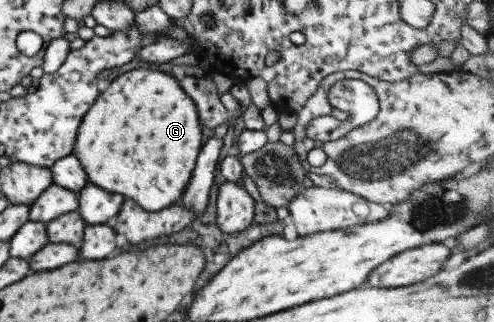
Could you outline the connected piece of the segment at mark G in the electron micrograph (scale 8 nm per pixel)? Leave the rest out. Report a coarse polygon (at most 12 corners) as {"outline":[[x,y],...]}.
{"outline":[[176,78],[98,93],[71,154],[90,185],[162,210],[200,150]]}

